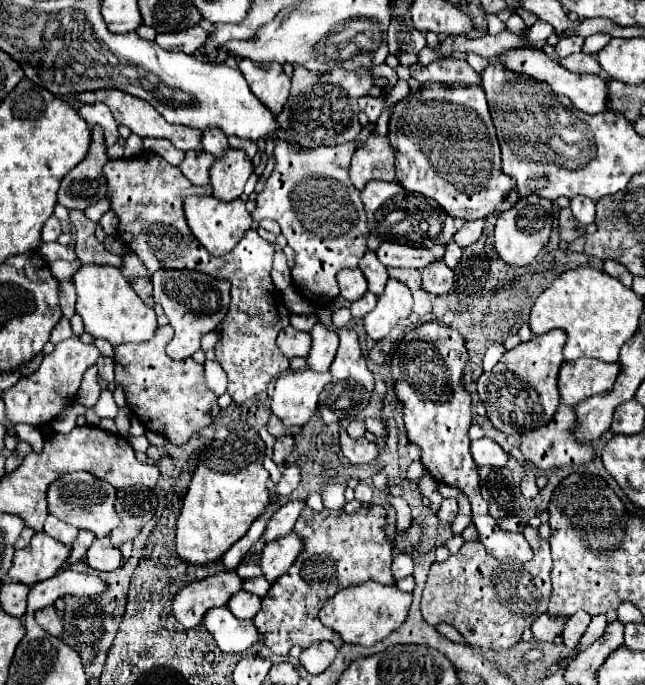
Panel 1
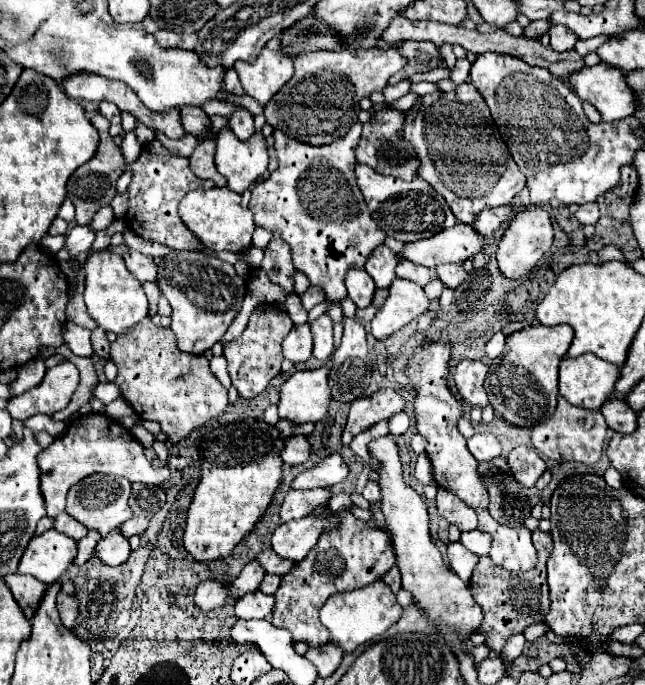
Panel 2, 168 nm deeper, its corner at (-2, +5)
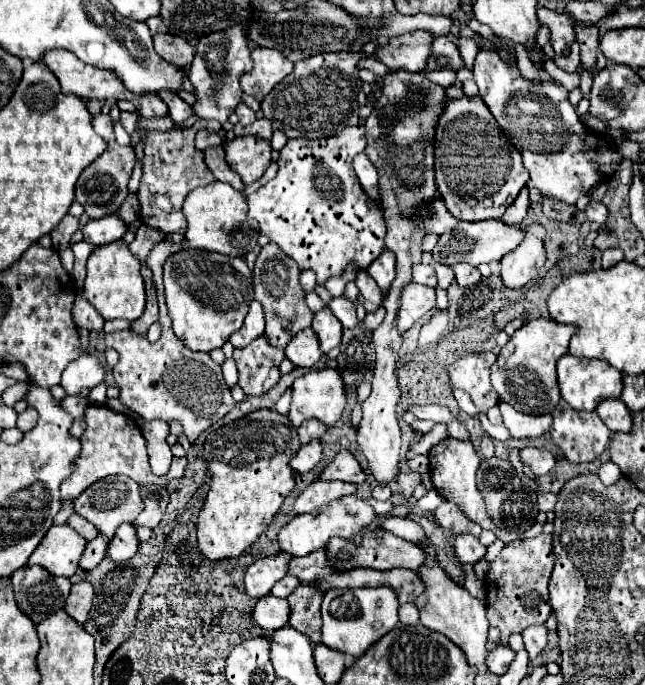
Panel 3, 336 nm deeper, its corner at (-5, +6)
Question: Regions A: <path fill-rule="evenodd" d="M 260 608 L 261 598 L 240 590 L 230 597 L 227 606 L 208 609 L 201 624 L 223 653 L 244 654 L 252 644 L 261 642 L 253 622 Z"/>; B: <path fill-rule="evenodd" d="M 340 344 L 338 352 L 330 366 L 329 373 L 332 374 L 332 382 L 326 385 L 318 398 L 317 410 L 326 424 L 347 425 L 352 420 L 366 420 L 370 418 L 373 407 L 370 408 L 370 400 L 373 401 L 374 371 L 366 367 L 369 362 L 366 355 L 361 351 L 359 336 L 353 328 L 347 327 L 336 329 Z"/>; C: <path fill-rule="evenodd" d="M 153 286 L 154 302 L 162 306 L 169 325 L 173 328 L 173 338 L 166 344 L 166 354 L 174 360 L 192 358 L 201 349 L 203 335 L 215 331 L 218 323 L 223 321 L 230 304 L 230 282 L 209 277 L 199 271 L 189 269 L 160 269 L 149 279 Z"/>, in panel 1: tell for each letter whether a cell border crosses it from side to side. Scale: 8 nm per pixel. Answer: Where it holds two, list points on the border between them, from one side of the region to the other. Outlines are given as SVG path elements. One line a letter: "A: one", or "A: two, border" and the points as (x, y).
A: two, border (227, 606), (237, 618), (252, 620)
B: one
C: one

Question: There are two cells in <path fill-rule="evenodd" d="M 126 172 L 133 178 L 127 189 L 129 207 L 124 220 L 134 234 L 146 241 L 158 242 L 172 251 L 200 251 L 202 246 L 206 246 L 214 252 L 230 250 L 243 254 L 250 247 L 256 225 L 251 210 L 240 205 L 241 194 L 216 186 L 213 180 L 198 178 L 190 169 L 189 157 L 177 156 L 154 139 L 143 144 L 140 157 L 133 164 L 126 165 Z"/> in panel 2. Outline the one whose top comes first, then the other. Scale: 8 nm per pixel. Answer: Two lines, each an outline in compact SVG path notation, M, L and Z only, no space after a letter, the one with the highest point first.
M158 139L143 144L140 157L133 164L126 165L126 172L133 175L127 189L129 207L124 218L126 226L144 240L158 242L172 251L200 251L202 243L185 228L179 216L179 202L191 190L214 187L213 180L198 178L190 169L189 157L168 151Z
M216 185L209 189L191 190L179 202L179 216L191 235L210 251L230 250L243 254L251 245L256 225L251 210L240 205L240 196L230 188Z

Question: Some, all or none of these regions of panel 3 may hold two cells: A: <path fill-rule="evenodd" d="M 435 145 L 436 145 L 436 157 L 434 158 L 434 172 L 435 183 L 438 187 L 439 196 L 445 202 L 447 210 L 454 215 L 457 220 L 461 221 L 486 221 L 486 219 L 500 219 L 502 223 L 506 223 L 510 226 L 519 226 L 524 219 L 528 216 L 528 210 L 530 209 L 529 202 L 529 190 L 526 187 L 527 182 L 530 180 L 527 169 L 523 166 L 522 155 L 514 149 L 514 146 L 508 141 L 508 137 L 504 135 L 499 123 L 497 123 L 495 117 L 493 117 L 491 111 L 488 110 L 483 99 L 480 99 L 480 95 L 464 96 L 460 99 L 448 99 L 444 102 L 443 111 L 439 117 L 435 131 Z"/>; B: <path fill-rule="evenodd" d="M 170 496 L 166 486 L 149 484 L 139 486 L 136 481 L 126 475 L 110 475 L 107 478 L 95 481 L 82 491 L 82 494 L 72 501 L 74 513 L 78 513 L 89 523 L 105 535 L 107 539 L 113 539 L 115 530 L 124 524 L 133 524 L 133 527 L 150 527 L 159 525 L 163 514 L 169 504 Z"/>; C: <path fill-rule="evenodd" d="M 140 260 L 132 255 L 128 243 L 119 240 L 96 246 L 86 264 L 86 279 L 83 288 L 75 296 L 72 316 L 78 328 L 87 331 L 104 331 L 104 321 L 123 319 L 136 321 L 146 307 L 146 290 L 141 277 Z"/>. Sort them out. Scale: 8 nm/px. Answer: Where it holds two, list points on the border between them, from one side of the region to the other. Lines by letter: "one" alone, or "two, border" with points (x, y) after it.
A: two, border (525, 185), (511, 202), (500, 218)
B: two, border (140, 486), (139, 495), (143, 508), (132, 523)
C: two, border (78, 293), (92, 306), (104, 320)

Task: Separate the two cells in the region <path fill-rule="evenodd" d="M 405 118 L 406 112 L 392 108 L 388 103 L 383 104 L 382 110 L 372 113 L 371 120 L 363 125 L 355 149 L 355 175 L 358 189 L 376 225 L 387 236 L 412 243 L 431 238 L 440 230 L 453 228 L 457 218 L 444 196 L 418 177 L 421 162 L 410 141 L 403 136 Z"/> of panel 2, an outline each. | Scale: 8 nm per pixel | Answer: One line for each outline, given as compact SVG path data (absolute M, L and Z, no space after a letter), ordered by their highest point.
M388 103L383 104L382 110L372 113L371 120L363 125L360 141L355 149L356 162L372 167L380 175L390 175L407 181L418 178L421 162L410 141L403 136L405 118L406 112L392 108Z
M360 163L356 164L355 175L358 189L362 192L372 218L387 236L400 242L412 243L431 238L440 230L456 226L457 218L452 214L444 196L425 180L418 177L407 181L390 175L380 175L372 167Z

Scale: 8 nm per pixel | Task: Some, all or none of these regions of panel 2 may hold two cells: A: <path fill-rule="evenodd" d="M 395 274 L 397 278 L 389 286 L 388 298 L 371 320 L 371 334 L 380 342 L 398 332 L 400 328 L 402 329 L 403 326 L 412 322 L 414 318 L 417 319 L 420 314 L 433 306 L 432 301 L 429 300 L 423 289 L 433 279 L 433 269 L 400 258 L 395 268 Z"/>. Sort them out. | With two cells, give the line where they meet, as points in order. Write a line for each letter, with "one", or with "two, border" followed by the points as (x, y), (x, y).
A: two, border (397, 278), (410, 279), (422, 287)

